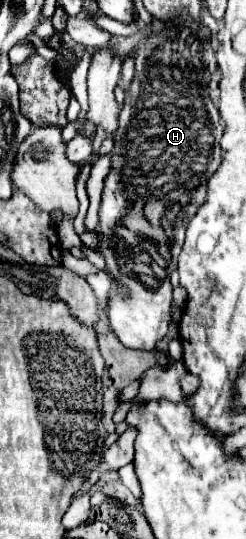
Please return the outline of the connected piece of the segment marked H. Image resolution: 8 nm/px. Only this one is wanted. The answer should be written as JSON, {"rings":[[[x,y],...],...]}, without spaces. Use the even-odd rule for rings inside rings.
{"rings":[[[154,17],[154,23],[152,23],[152,29],[148,31],[146,35],[146,41],[142,41],[136,49],[136,73],[134,73],[134,79],[126,91],[126,97],[124,99],[124,105],[120,109],[120,115],[118,115],[118,129],[116,133],[112,135],[114,139],[114,149],[112,149],[112,169],[106,177],[106,185],[104,185],[104,193],[102,193],[102,205],[100,205],[100,227],[98,227],[98,235],[100,235],[100,243],[98,243],[98,253],[104,257],[106,261],[106,271],[110,275],[110,279],[114,281],[114,285],[124,285],[128,289],[128,295],[126,299],[122,299],[122,293],[118,291],[118,287],[114,287],[108,295],[108,319],[110,319],[110,325],[114,329],[114,333],[118,335],[118,339],[130,347],[130,349],[146,349],[146,351],[152,351],[154,349],[154,343],[158,343],[170,329],[170,305],[172,305],[172,287],[170,287],[170,273],[176,269],[178,265],[178,255],[180,255],[180,249],[182,249],[182,243],[184,243],[184,231],[186,231],[186,223],[188,219],[192,219],[192,215],[198,211],[198,207],[206,201],[206,191],[208,191],[208,181],[212,177],[212,173],[216,173],[216,169],[220,167],[220,157],[222,157],[222,151],[220,151],[220,137],[224,135],[224,123],[220,119],[220,113],[214,105],[210,105],[210,99],[208,99],[208,83],[212,79],[212,73],[216,71],[216,55],[214,55],[214,49],[212,49],[212,35],[210,35],[210,29],[202,23],[202,21],[192,21],[192,17],[180,17],[180,21],[160,21]],[[126,189],[134,189],[136,195],[140,195],[136,199],[136,203],[128,203],[126,199]],[[126,215],[132,215],[128,219],[128,225],[126,229],[122,229],[122,219]]]}

